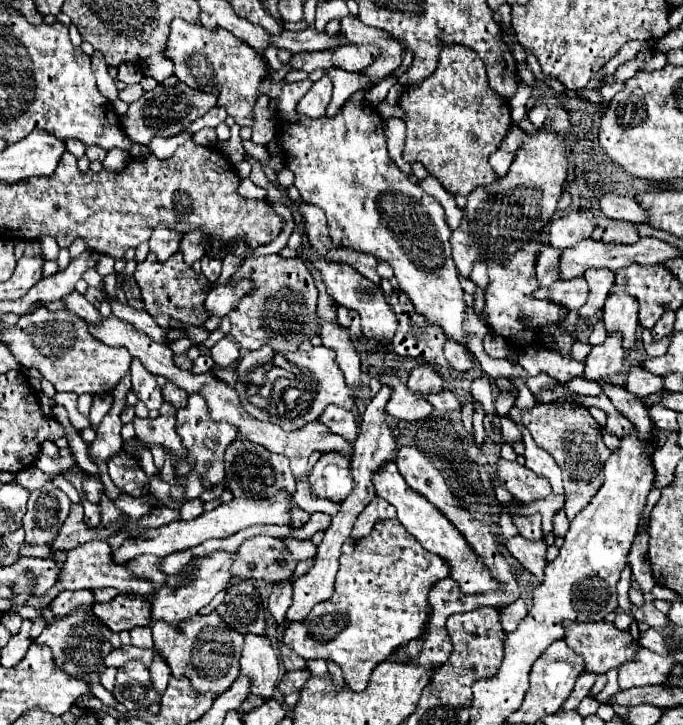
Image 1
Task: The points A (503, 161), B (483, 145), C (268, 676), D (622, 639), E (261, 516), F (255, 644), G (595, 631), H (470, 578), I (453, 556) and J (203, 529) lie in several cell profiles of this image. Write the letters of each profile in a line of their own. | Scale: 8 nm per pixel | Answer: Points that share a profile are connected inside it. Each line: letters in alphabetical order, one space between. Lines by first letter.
A
B
C F
D G
E J
H I

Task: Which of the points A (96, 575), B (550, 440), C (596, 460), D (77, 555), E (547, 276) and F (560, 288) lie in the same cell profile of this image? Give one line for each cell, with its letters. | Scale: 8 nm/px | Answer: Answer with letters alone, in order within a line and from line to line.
A D
B C
E
F

